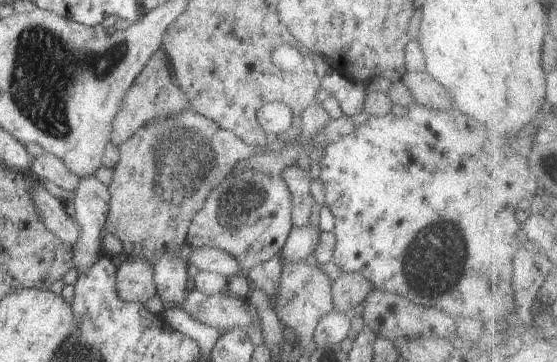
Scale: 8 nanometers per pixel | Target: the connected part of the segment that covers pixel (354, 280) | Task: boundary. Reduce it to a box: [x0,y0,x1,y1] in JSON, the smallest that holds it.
[331,272,374,314]

